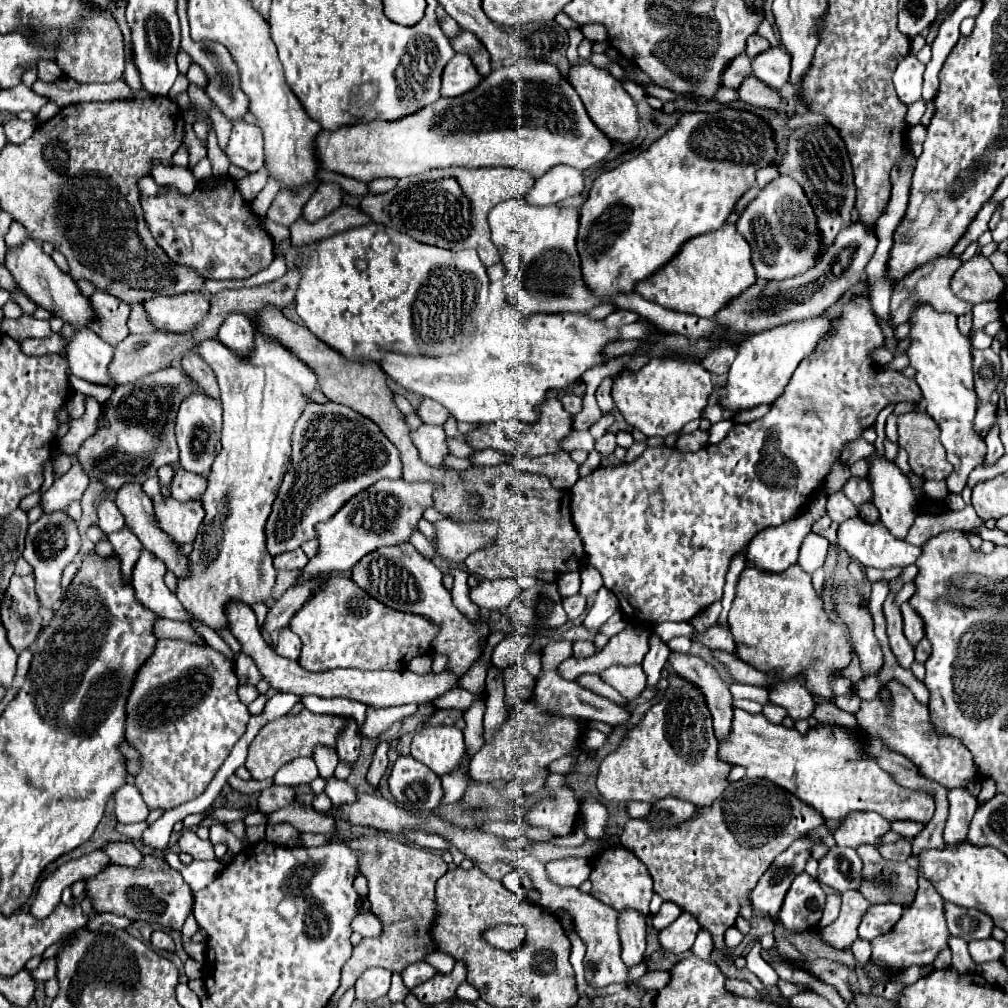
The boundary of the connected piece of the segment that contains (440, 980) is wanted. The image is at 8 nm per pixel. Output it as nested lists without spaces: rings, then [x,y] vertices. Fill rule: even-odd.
[[[461,962],[455,964],[451,974],[437,974],[431,980],[423,982],[421,986],[413,988],[411,992],[425,1004],[439,1004],[451,1000],[455,996],[457,986],[465,980],[465,966]]]

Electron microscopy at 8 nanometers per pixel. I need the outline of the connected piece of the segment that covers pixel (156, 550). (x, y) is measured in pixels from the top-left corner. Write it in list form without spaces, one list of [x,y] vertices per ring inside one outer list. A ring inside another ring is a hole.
[[[125,484],[117,492],[117,508],[127,520],[127,526],[135,532],[135,536],[141,540],[143,548],[153,552],[159,560],[165,562],[169,570],[175,572],[177,578],[183,578],[189,574],[187,558],[179,554],[179,546],[175,546],[165,532],[157,526],[157,520],[153,516],[153,500],[147,498],[139,484]]]

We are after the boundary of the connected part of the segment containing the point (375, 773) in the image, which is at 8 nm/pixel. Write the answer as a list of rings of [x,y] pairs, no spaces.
[[[381,742],[373,754],[373,764],[369,768],[369,774],[367,774],[367,780],[377,786],[385,768],[387,768],[387,750],[389,750],[389,742]]]

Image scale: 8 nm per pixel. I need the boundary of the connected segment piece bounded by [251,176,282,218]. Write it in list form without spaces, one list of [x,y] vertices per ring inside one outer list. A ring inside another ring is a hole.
[[[271,176],[268,177],[267,183],[263,190],[251,202],[252,210],[258,218],[263,218],[263,216],[266,216],[266,210],[271,205],[277,192],[281,189],[281,184],[279,184],[279,182]]]

